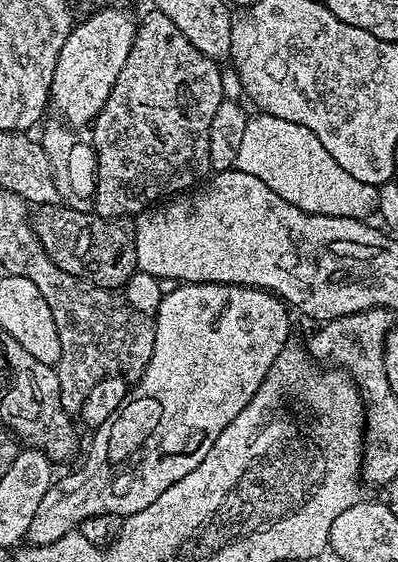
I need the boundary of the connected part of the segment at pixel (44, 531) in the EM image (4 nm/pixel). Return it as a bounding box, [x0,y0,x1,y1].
[26,282,291,546]

